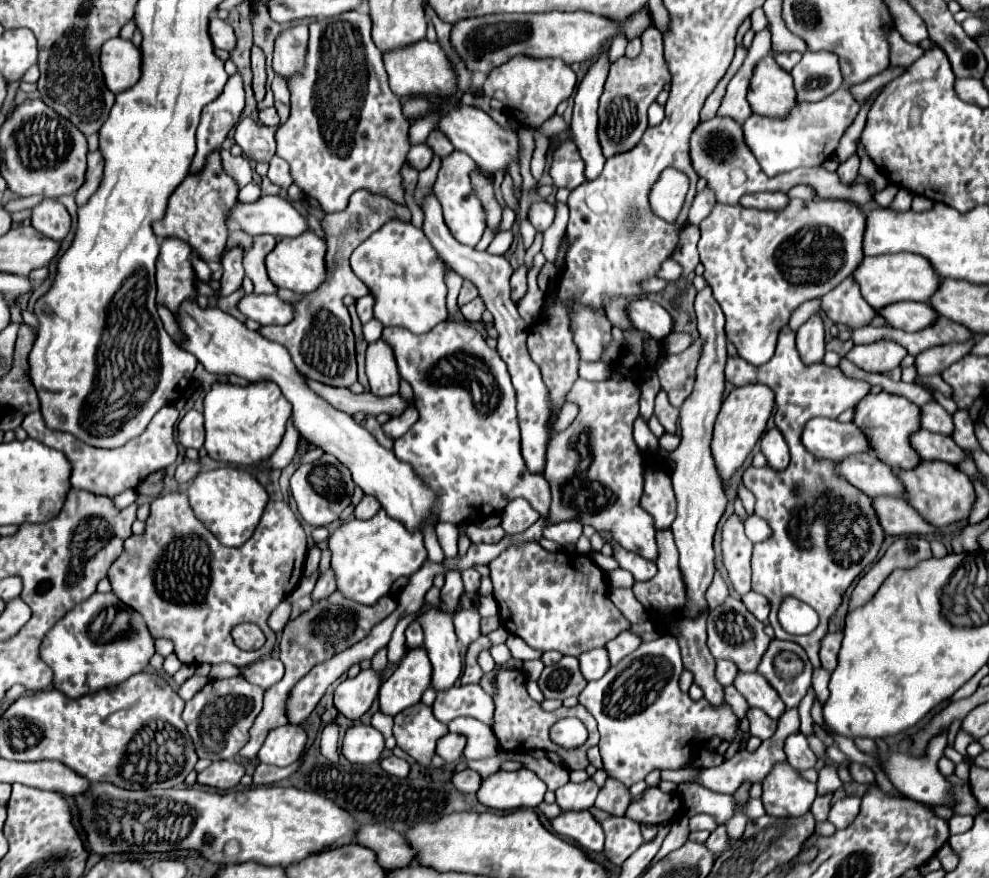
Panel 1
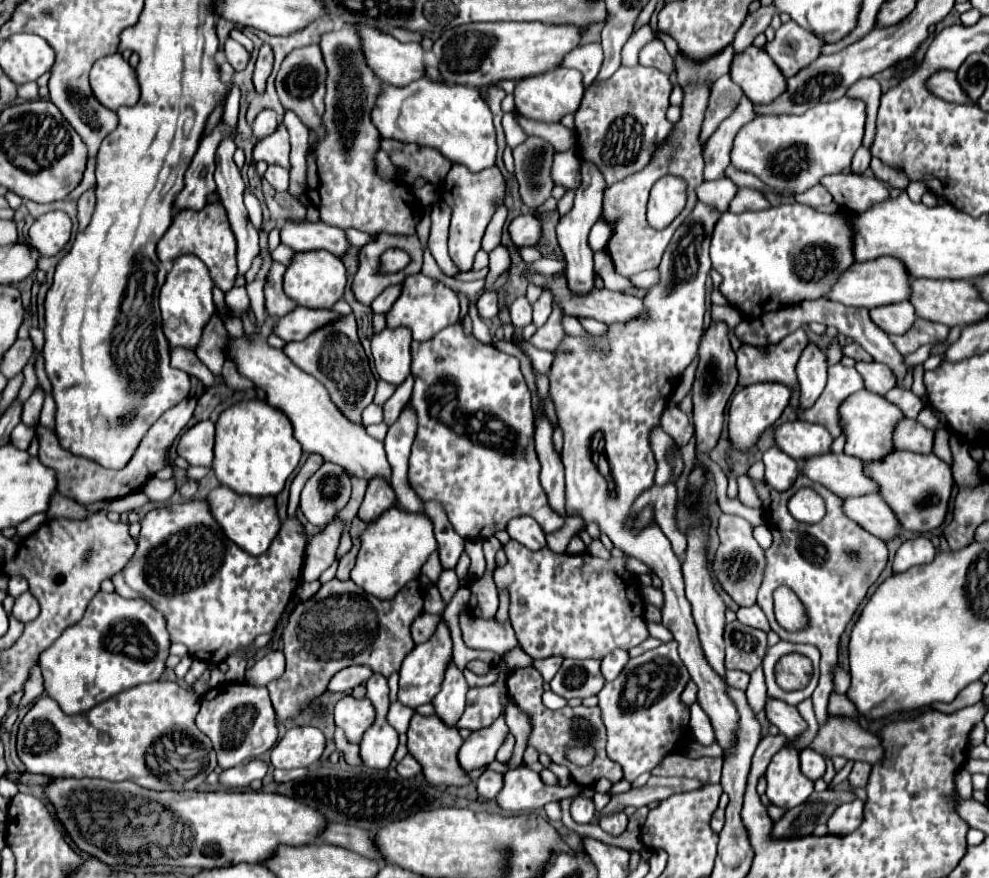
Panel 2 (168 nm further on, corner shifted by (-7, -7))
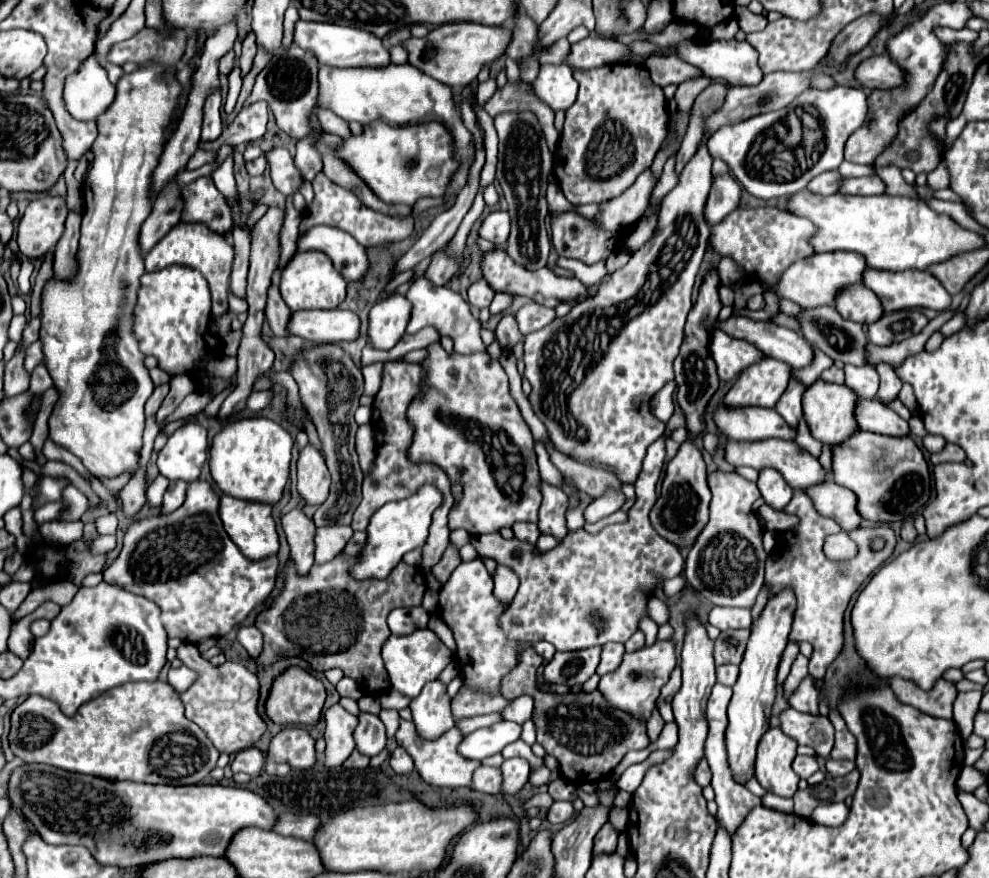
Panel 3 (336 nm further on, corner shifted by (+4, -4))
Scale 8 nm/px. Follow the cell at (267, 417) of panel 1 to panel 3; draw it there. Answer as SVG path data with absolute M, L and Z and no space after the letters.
M245 418L239 422L229 422L213 438L209 458L211 476L221 488L221 492L227 496L249 502L275 504L281 500L283 488L289 480L291 450L293 450L291 434L283 426L267 418Z

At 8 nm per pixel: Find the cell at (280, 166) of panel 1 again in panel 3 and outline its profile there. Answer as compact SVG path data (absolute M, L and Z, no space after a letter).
M259 156L253 162L245 162L245 166L247 166L249 176L261 176L265 172L265 168L267 168L267 160L265 160L265 156Z

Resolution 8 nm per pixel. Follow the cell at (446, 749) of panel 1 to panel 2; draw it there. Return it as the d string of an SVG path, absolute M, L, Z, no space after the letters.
M504 713L490 727L472 731L458 751L460 767L466 771L472 771L494 761L496 751L504 743L506 733L508 733L508 727L504 723Z

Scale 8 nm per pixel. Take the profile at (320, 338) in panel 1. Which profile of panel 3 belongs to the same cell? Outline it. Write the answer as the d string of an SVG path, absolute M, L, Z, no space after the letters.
M323 344L297 358L291 368L291 376L297 380L299 398L307 408L313 424L317 426L317 434L325 452L325 464L331 472L329 498L317 508L317 512L313 514L313 522L315 526L349 526L351 516L361 502L363 482L363 472L355 452L357 422L353 418L359 406L359 396L363 394L361 368L339 346Z

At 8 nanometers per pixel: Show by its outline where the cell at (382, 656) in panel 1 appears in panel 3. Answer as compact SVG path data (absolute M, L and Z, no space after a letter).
M365 712L359 714L359 724L355 728L355 742L357 750L367 756L377 756L385 748L387 744L385 724L379 720L379 716Z

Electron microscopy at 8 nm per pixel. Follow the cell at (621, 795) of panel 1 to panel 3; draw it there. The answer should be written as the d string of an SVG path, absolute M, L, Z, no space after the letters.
M611 822L603 824L601 830L597 832L595 836L595 842L593 842L593 854L613 854L615 852L615 846L617 846L617 830L611 826Z

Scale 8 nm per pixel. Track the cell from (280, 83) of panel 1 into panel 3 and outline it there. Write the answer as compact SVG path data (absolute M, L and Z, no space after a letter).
M291 198L287 200L285 208L287 208L287 216L285 216L285 224L283 224L283 230L281 230L281 262L279 262L279 270L283 270L283 266L297 252L297 236L299 236L299 222L301 222L299 212L291 204Z

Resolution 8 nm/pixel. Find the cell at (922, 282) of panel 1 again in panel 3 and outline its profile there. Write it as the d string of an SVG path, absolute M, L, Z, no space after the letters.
M835 250L829 254L815 252L805 260L793 262L793 266L789 266L781 274L779 282L773 284L773 292L781 298L787 298L787 300L799 304L801 308L809 308L809 306L815 308L815 306L823 306L823 304L833 304L837 292L843 286L861 282L865 268L867 268L865 258L861 258L859 254L853 254L853 252L845 252L845 250Z

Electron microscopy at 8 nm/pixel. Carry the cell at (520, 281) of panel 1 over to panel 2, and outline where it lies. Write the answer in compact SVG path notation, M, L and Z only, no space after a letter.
M520 295L512 305L510 305L510 317L514 327L526 327L532 321L532 305L524 295Z

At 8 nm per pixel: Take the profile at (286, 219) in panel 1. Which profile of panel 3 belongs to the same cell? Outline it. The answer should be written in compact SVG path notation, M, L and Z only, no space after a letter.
M329 226L311 228L297 240L297 246L299 250L325 252L345 280L359 282L369 270L369 256L365 246L361 246L351 234L343 230Z

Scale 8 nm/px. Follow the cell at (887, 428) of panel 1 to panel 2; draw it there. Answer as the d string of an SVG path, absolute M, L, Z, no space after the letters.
M862 389L860 393L854 393L840 407L842 431L848 437L844 453L860 457L862 461L882 461L884 457L888 457L888 453L894 451L892 429L896 429L896 421L902 421L902 419L904 419L904 413L896 405L892 405L886 397L874 395L866 389Z

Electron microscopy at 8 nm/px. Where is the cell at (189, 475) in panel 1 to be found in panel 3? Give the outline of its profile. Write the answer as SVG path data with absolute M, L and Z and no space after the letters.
M183 480L171 482L165 496L163 496L161 514L171 514L173 510L177 510L185 502L185 490L187 490L187 482L183 482Z

